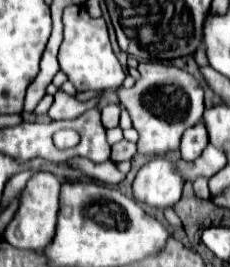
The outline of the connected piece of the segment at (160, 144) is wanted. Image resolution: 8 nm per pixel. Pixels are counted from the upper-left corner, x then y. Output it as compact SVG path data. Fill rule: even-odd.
M140 63L140 79L130 87L116 89L118 103L130 113L136 131L142 131L144 141L154 141L154 153L162 155L180 147L180 139L188 127L194 127L204 113L204 91L200 83L186 71L162 65Z

